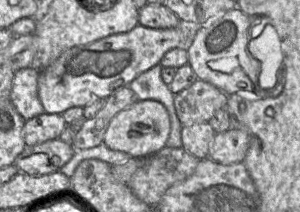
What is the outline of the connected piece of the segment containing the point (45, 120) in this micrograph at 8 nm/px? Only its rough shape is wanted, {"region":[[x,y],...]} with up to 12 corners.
{"region":[[58,113],[25,121],[26,146],[59,139],[68,124]]}

